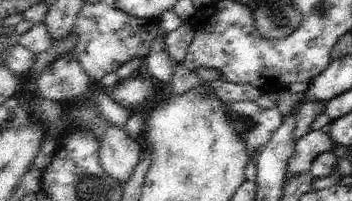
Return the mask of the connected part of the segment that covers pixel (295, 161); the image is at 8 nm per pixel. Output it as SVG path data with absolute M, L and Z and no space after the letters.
M321 129L304 136L299 140L296 151L291 157L289 179L303 173L310 173L318 156L334 150L336 150L336 142L331 136L330 130Z

